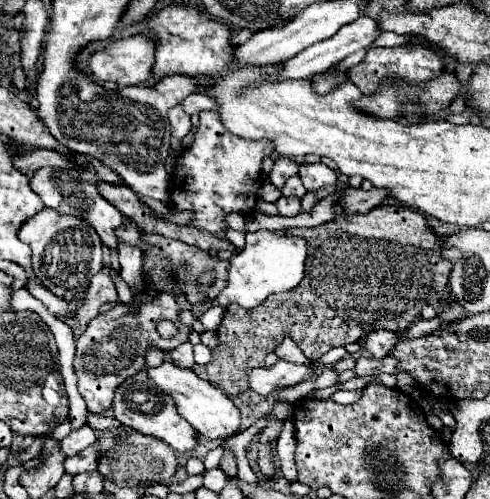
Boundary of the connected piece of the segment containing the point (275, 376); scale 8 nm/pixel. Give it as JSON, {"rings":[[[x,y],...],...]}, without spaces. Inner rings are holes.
{"rings":[[[278,360],[270,368],[268,366],[252,368],[252,372],[248,374],[248,386],[258,396],[268,396],[278,388],[300,384],[312,372],[314,372],[314,366],[298,366],[298,364]]]}

